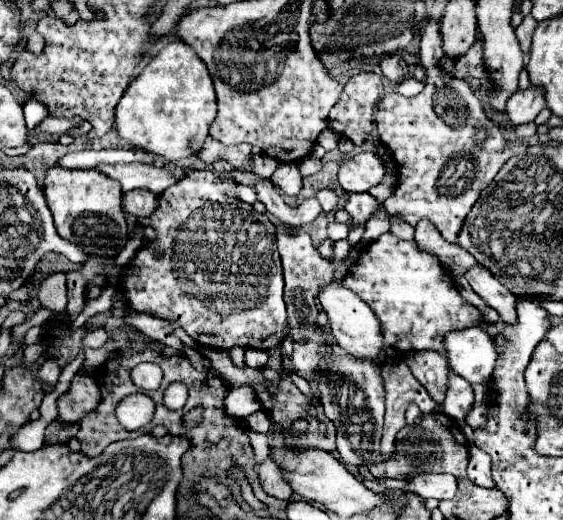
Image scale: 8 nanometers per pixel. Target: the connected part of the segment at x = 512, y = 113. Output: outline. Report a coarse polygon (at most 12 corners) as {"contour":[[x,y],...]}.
{"contour":[[542,87],[518,89],[506,105],[514,125],[546,107]]}

